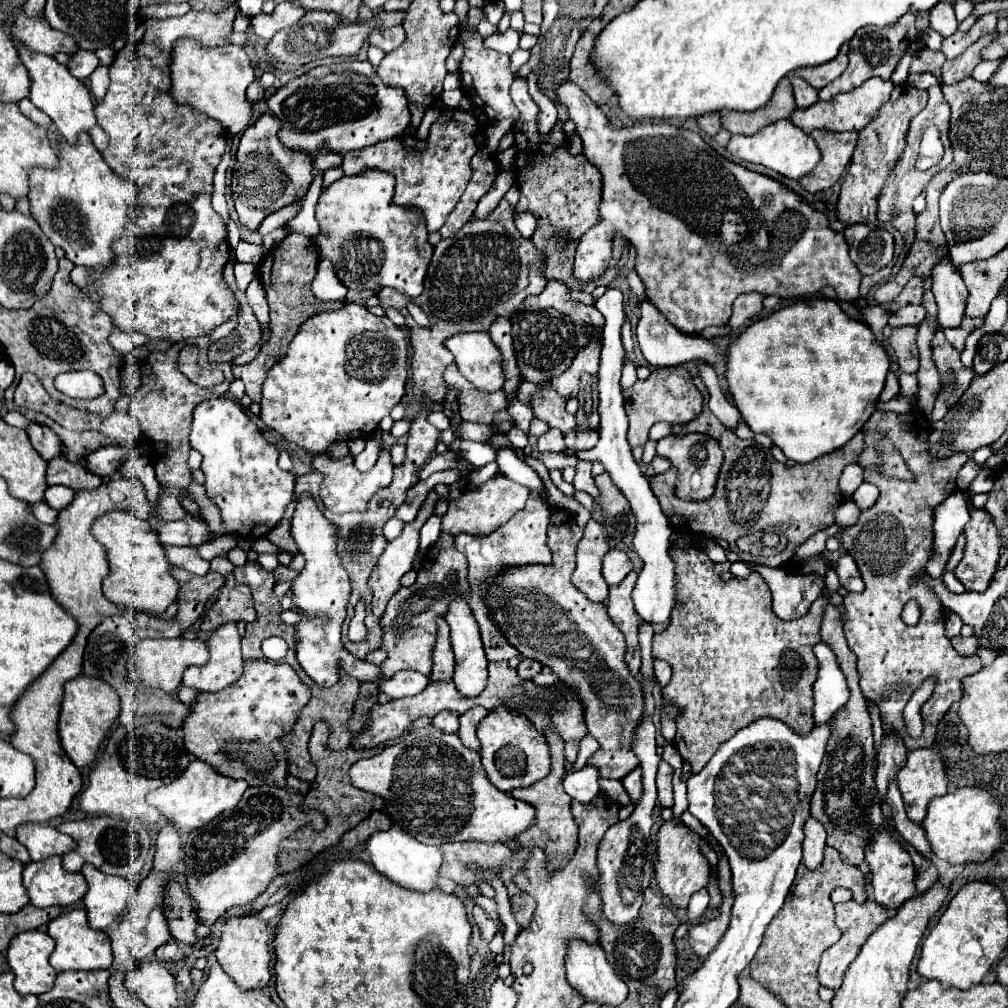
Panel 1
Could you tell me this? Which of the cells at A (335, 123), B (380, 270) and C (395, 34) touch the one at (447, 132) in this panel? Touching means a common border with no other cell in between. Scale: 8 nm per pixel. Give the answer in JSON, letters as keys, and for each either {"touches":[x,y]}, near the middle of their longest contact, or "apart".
{"A":{"touches":[369,145]},"B":{"touches":[393,192]},"C":"apart"}

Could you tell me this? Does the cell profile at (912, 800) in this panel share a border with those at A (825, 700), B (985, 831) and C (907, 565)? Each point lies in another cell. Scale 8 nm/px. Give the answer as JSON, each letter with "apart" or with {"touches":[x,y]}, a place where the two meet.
{"A":"apart","B":{"touches":[928,804]},"C":{"touches":[920,747]}}

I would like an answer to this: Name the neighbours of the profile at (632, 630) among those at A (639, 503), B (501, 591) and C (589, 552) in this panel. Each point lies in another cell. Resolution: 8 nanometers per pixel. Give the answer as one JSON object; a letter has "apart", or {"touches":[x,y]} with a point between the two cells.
{"A":{"touches":[633,601]},"B":{"touches":[624,639]},"C":{"touches":[608,594]}}

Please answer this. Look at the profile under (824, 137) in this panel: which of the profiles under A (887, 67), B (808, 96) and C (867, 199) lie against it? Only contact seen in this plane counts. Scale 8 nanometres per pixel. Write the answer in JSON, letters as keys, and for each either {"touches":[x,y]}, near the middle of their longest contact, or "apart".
{"A":"apart","B":"apart","C":{"touches":[855,149]}}

